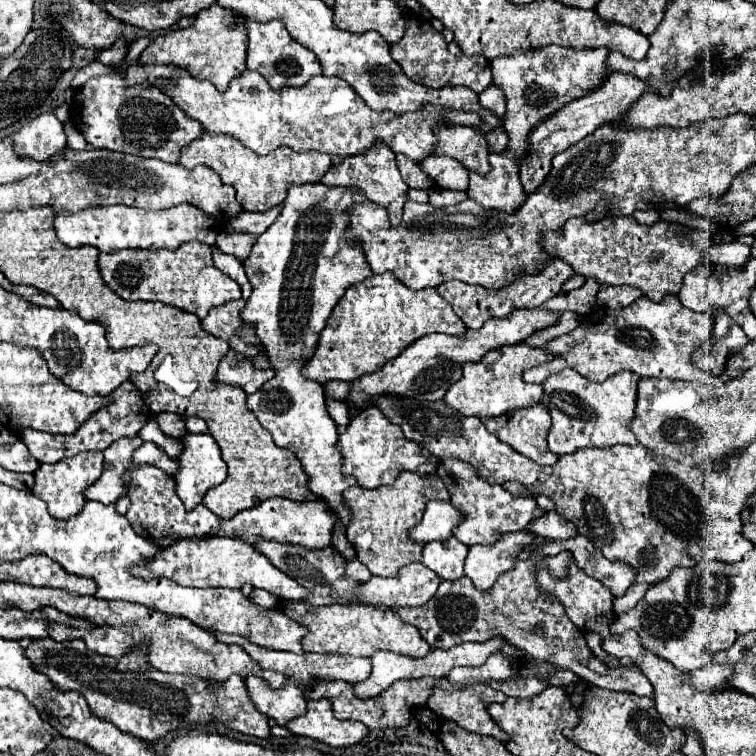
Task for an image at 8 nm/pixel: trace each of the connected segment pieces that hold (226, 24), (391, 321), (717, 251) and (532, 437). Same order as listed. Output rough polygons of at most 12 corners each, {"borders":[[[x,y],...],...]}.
{"borders":[[[211,6],[157,36],[139,62],[171,62],[217,90],[243,74],[245,18]],[[391,272],[347,288],[303,374],[377,372],[415,340],[465,334],[435,288]],[[715,244],[711,260],[721,266],[745,266],[751,246]],[[541,402],[483,418],[501,442],[553,466],[547,450],[551,414]]]}

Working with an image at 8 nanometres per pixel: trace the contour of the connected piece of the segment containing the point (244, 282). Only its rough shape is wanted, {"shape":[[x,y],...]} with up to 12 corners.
{"shape":[[213,246],[215,266],[237,280],[243,298],[251,296],[251,284],[243,264]]}

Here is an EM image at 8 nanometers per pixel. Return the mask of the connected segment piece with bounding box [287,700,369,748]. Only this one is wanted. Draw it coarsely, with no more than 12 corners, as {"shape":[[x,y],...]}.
{"shape":[[329,700],[287,724],[297,736],[349,748],[367,736],[361,722],[337,720]]}

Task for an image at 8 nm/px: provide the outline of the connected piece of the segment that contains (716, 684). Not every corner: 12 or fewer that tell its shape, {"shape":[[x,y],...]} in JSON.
{"shape":[[709,662],[689,674],[701,692],[725,690],[733,666]]}

